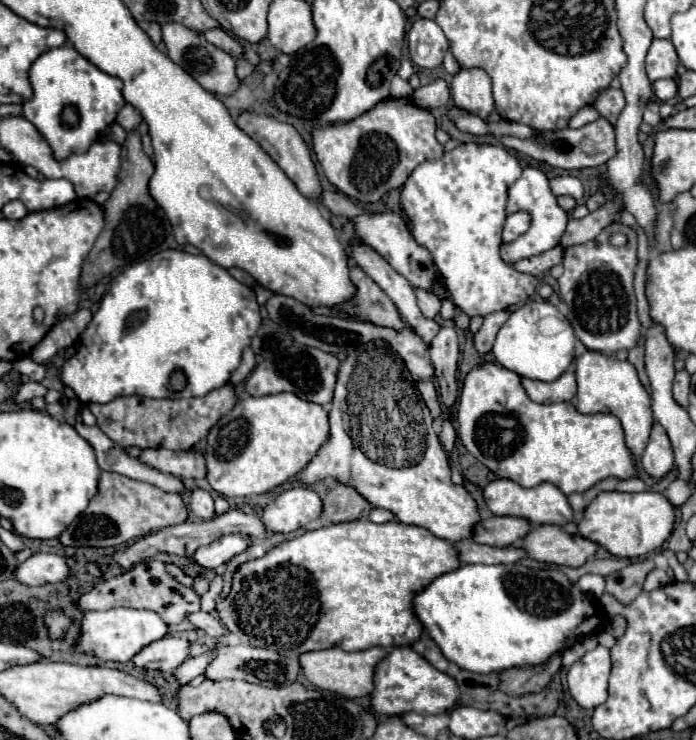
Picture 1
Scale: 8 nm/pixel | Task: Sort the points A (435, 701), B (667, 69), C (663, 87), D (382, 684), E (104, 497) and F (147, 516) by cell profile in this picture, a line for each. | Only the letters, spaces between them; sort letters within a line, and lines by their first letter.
A D
B
C
E F

